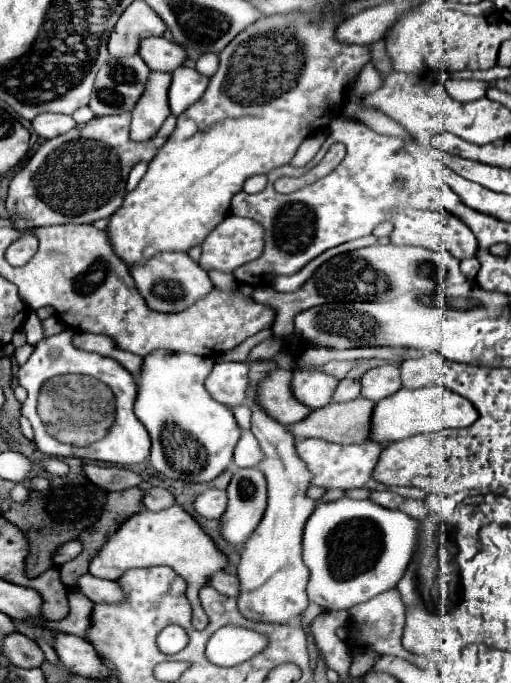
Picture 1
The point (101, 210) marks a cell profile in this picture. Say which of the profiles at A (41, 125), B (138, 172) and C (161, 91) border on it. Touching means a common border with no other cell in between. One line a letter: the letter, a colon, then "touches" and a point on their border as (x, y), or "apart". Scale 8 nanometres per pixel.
A: touches (59, 134)
B: touches (129, 173)
C: touches (144, 140)

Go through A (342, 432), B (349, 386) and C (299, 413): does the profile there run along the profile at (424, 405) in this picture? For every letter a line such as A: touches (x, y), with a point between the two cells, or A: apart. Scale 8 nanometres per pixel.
A: touches (371, 420)
B: apart
C: apart

